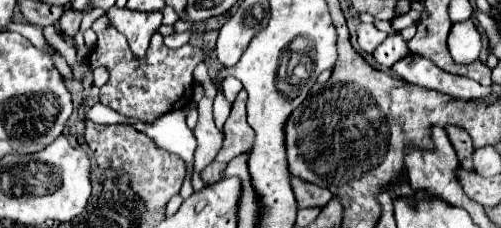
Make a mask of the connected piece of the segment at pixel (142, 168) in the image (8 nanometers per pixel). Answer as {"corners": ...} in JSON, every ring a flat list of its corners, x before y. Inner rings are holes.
{"corners":[[86,121,86,143,98,167,114,169,130,177,130,191,138,197,138,201,144,203,148,211,164,209,166,203,180,191,186,179,188,169,178,155,162,151,160,147,154,145,154,141,148,135,136,131,128,123,98,125,98,123]]}

